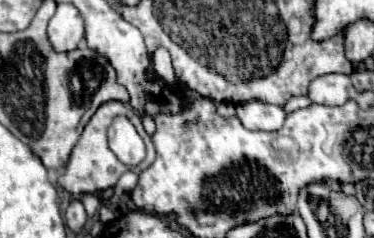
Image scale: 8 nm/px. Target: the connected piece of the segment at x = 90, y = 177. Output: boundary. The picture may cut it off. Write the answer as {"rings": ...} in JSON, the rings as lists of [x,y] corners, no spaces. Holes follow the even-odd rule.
{"rings":[[[113,100],[113,102],[105,102],[105,104],[101,104],[101,108],[93,114],[93,118],[91,118],[89,124],[85,126],[85,130],[83,130],[79,142],[75,144],[75,148],[73,148],[73,152],[71,152],[71,158],[69,158],[67,166],[63,168],[63,172],[61,172],[61,176],[59,176],[59,186],[63,186],[65,190],[69,190],[71,194],[99,194],[99,192],[103,192],[103,190],[113,188],[113,186],[117,184],[117,180],[121,178],[123,172],[127,172],[127,170],[141,172],[141,170],[145,170],[147,166],[151,166],[153,160],[155,160],[155,148],[153,148],[151,136],[143,130],[141,118],[133,112],[133,108],[131,108],[129,104],[115,102],[115,100]],[[115,116],[125,116],[125,118],[133,120],[133,126],[137,128],[139,136],[145,140],[147,156],[145,156],[145,162],[141,162],[139,166],[129,168],[129,166],[121,164],[121,162],[117,160],[117,156],[115,156],[115,154],[109,150],[109,146],[107,146],[107,128],[109,128],[109,124],[111,124],[111,120],[113,120]]]}

